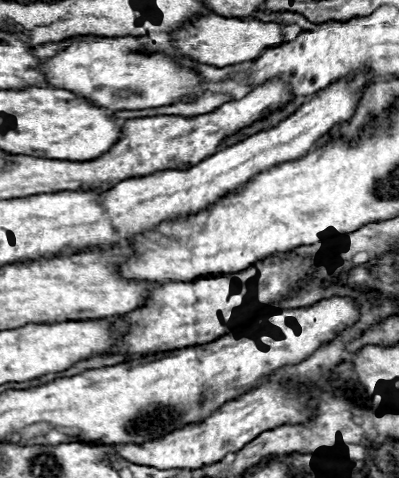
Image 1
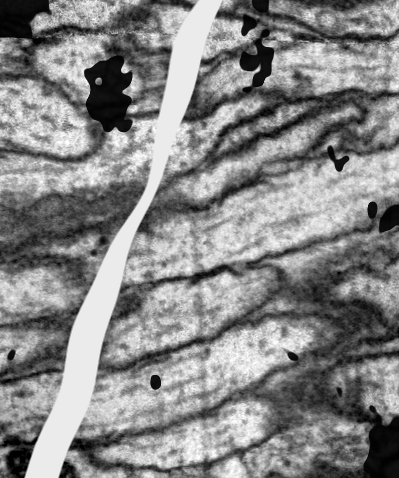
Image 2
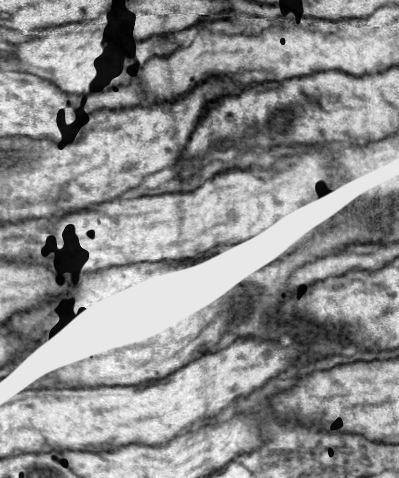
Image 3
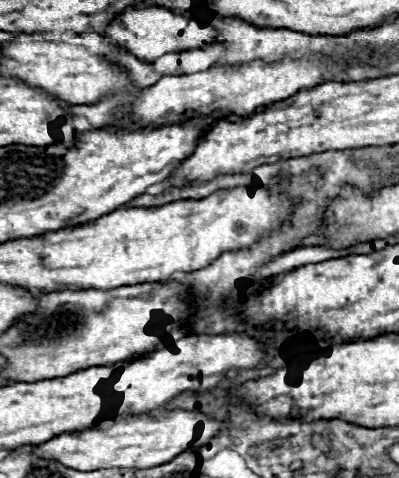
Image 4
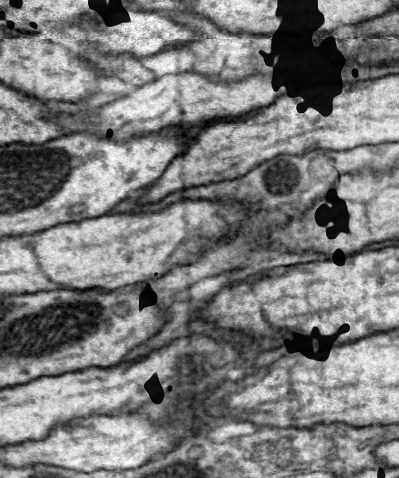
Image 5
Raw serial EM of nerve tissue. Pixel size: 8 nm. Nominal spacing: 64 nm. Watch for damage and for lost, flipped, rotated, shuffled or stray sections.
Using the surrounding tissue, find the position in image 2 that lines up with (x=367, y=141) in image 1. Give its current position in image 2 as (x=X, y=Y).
(x=380, y=143)

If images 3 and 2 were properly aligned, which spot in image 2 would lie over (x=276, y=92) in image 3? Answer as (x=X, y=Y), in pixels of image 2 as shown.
(x=293, y=110)

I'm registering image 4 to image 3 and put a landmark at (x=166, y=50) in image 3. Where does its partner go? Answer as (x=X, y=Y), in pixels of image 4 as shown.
(x=181, y=74)

